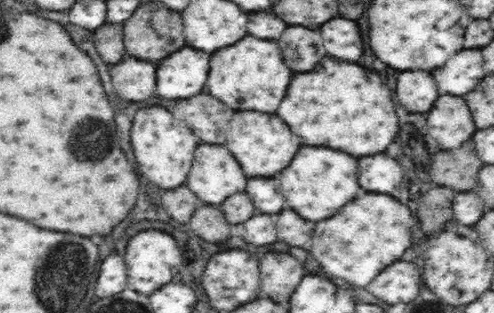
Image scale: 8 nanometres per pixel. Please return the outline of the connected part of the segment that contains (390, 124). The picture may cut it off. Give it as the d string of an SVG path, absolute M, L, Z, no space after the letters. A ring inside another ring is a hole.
M324 58L308 74L296 74L290 82L288 94L278 108L278 116L302 138L308 146L330 146L344 150L352 156L370 156L384 152L398 136L398 118L394 112L394 100L388 86L376 72L366 72L358 64L348 64L338 58Z

